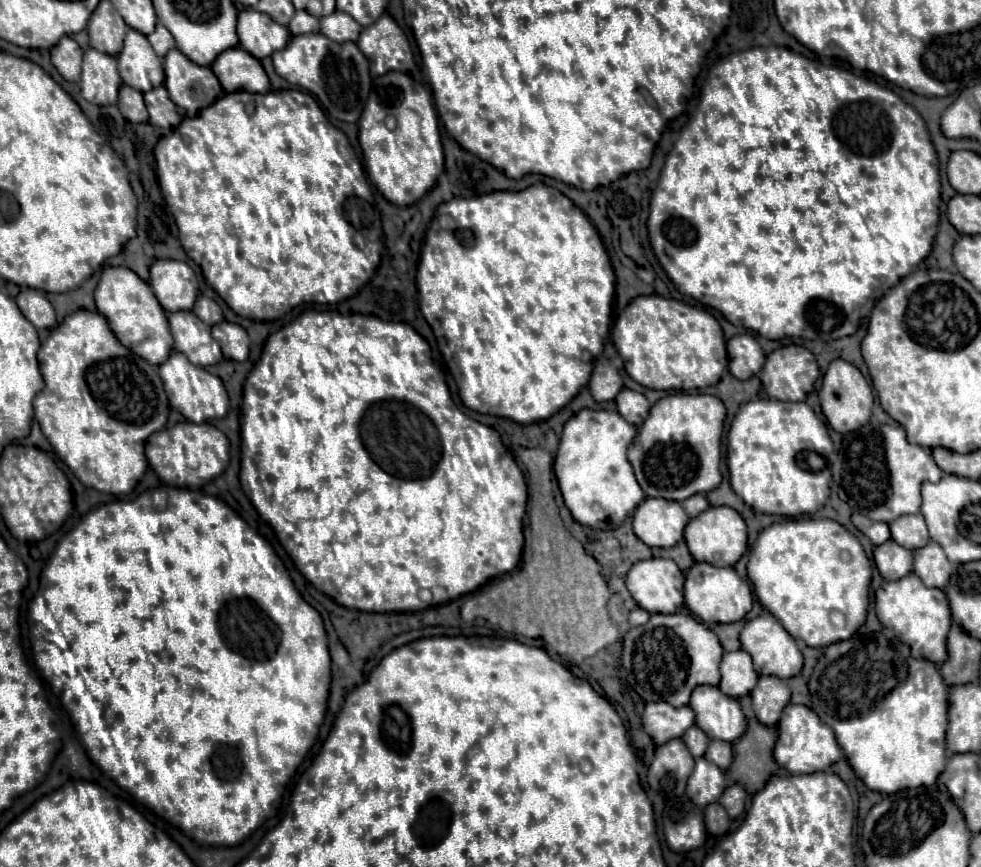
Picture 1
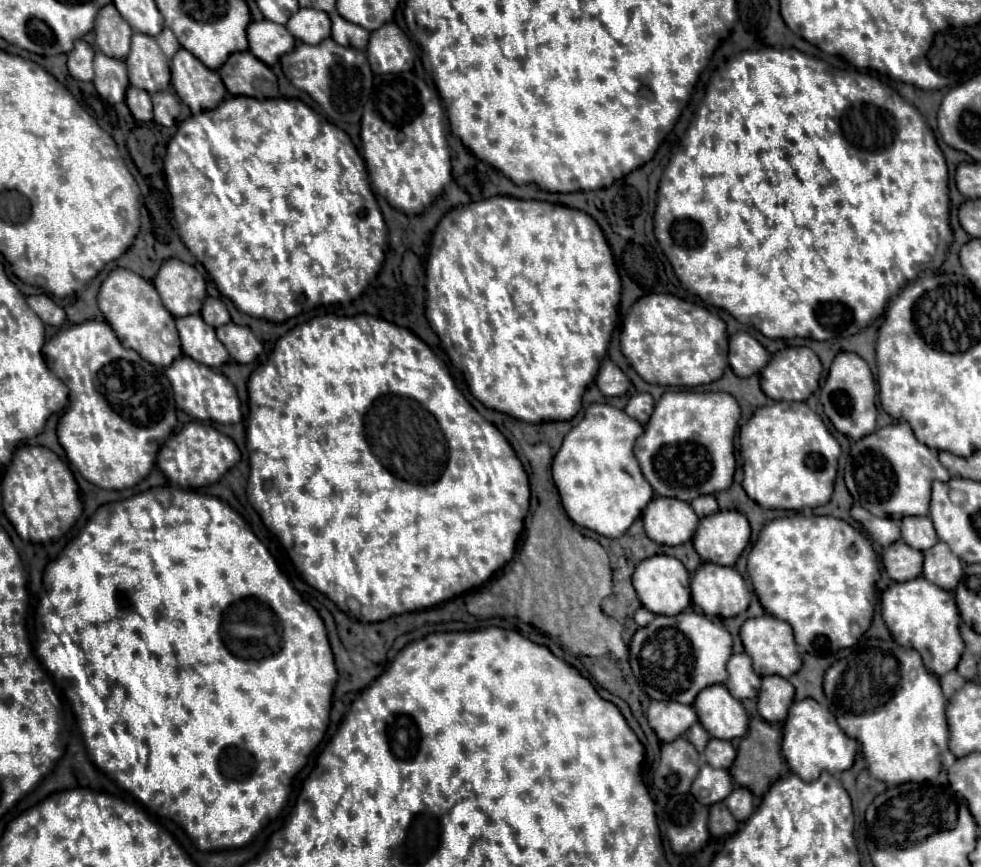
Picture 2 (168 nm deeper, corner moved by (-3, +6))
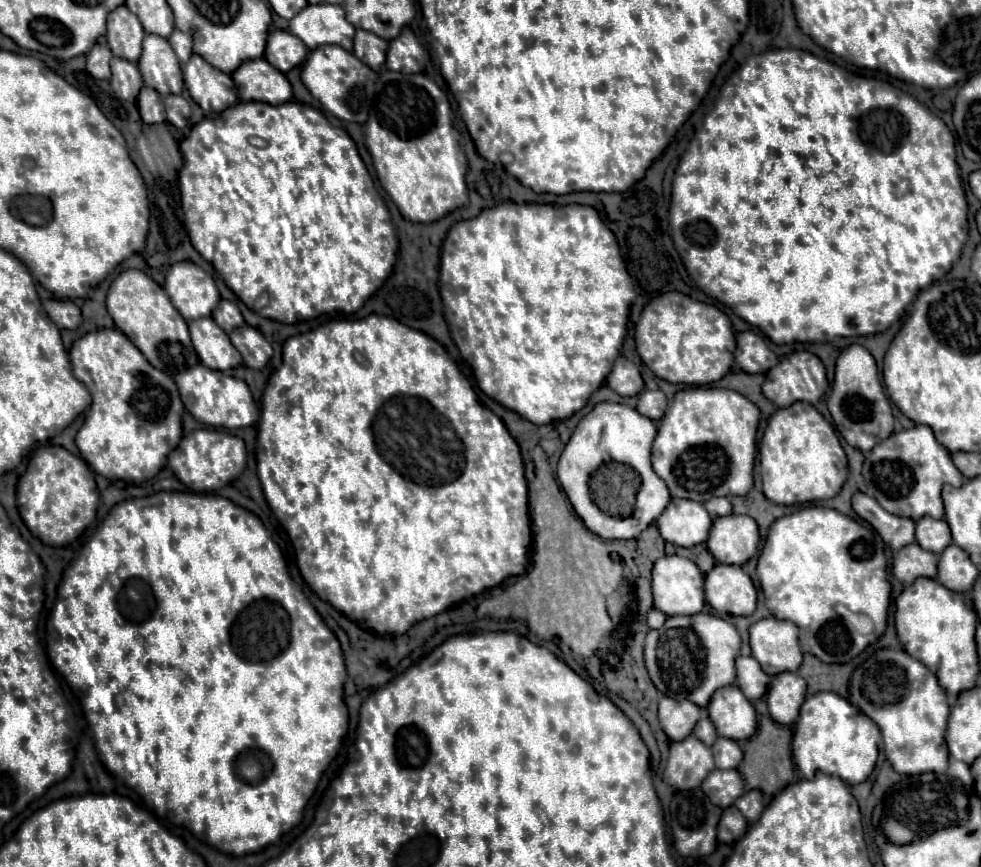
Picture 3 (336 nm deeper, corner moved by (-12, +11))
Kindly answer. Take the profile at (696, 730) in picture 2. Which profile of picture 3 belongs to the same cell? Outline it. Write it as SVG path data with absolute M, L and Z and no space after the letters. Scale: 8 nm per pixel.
M704 717L704 719L700 719L698 723L696 723L696 729L694 729L694 733L692 733L694 737L698 737L700 741L704 741L704 745L712 745L714 741L716 741L716 729L714 729L714 725L712 725L712 721L708 719L708 717Z

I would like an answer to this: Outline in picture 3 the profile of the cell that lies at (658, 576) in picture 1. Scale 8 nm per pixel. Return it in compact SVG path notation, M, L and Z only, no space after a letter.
M666 555L654 563L652 595L654 595L654 607L660 609L666 617L696 615L704 609L704 575L690 559L678 555Z

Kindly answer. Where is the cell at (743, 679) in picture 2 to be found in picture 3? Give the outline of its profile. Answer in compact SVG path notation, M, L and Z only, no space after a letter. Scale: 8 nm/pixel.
M740 655L736 659L736 673L738 673L736 685L740 687L740 691L750 701L756 701L756 699L766 695L770 677L760 669L760 665L758 665L758 661L754 657L742 657Z

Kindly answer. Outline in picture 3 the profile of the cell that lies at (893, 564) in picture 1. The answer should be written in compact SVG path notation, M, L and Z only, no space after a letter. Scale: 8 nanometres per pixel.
M912 543L898 551L898 555L894 557L892 573L904 585L910 585L918 577L934 579L936 577L936 561L938 561L936 555L920 549L918 543Z

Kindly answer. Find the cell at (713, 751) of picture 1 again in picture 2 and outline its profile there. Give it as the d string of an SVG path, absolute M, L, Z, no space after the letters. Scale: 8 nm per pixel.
M711 738L705 748L705 762L719 768L729 768L735 760L735 748L729 740Z

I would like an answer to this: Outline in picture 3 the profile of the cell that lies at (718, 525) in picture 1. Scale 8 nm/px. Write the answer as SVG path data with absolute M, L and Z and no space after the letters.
M728 515L714 519L706 547L718 563L744 565L758 553L758 543L758 525L752 517Z

